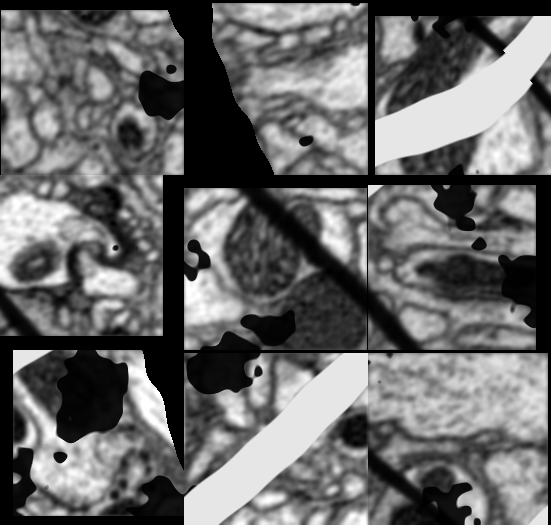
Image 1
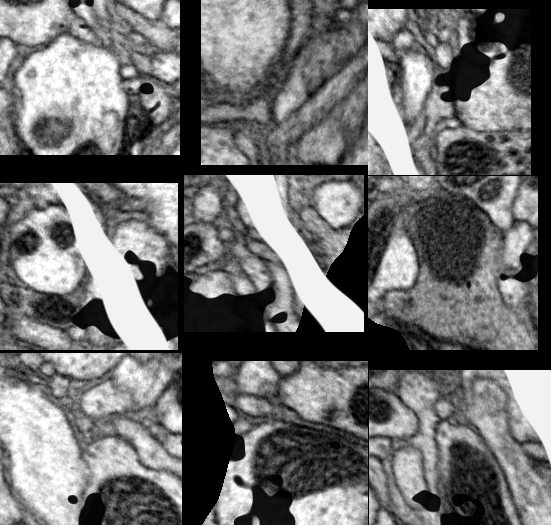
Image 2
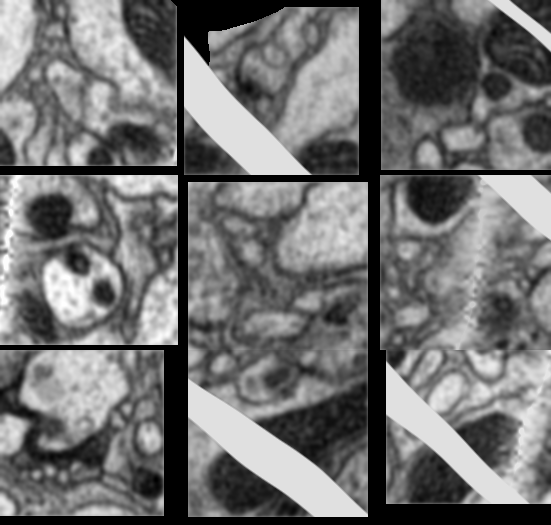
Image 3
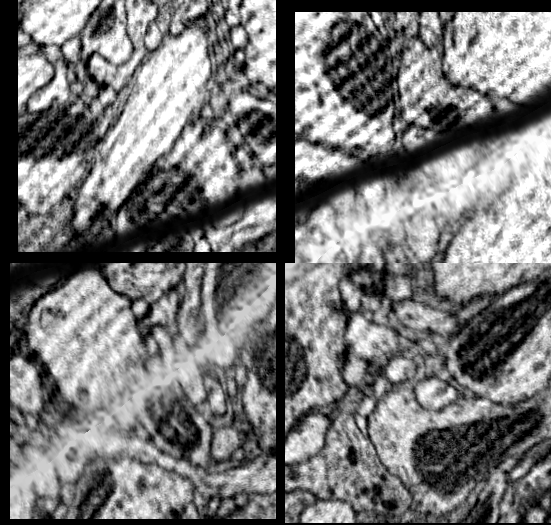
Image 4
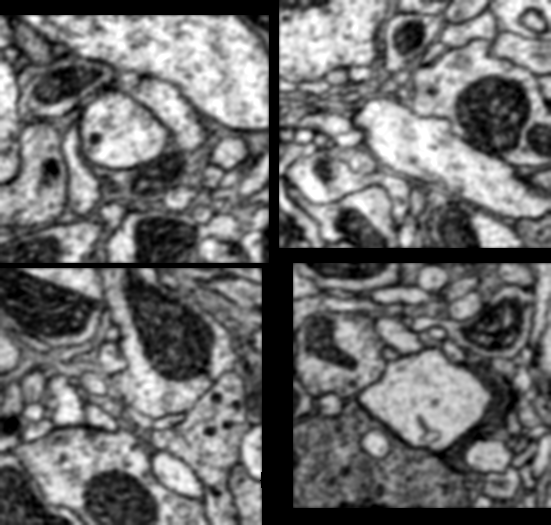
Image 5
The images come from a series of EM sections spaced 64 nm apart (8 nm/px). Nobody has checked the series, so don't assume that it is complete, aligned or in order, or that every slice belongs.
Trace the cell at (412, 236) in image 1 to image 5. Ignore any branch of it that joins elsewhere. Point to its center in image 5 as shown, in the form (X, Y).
(105, 476)

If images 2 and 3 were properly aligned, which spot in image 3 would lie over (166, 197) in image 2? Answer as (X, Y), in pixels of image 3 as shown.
(339, 187)

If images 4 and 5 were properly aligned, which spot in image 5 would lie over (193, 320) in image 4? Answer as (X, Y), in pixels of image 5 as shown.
(388, 300)

